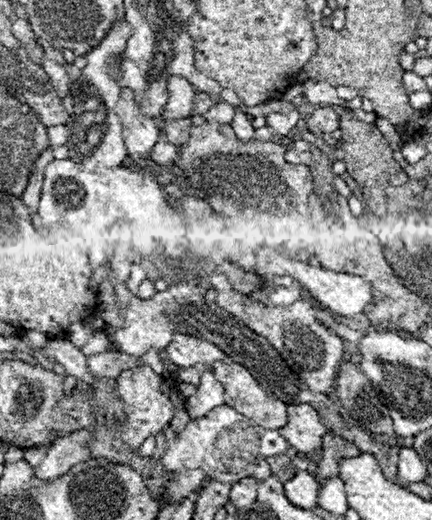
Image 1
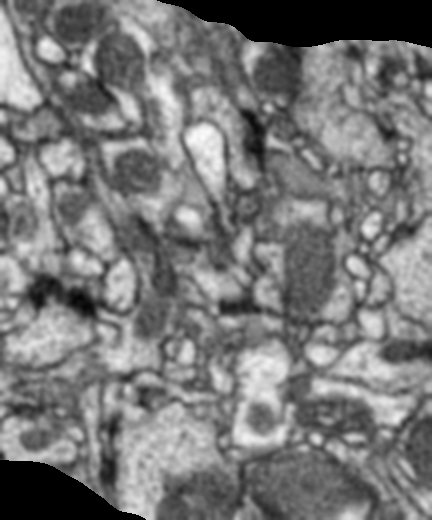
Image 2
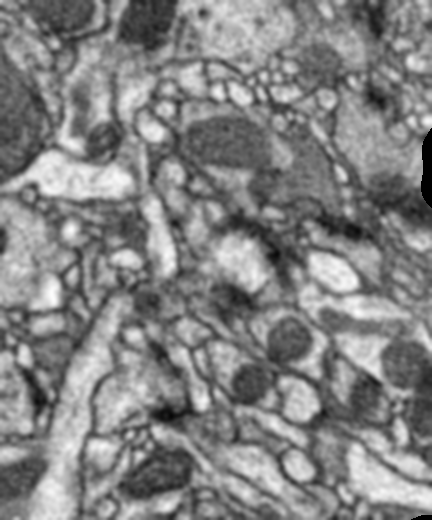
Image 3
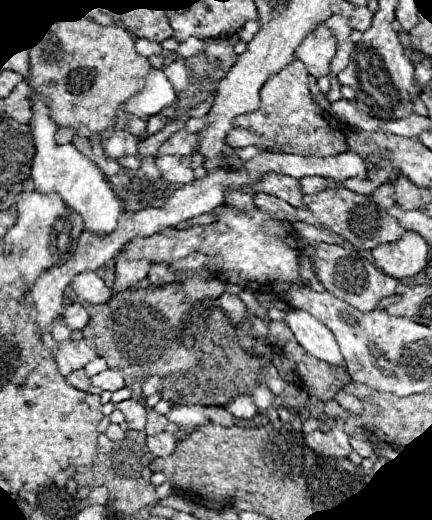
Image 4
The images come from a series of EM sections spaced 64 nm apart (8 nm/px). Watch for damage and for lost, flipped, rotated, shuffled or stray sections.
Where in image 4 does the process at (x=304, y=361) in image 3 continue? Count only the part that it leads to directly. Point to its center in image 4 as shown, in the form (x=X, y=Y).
(x=345, y=272)

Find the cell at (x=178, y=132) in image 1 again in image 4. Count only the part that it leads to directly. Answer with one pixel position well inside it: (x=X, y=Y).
(x=59, y=330)

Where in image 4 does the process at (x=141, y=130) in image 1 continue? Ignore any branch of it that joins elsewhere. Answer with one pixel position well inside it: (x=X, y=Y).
(x=90, y=287)

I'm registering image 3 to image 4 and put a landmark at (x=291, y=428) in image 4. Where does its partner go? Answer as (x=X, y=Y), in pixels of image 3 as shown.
(x=374, y=205)

